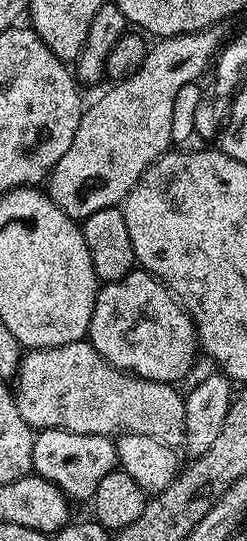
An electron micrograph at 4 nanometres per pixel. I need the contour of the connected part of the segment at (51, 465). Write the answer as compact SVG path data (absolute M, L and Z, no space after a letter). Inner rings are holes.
M41 428L32 445L33 474L52 481L71 500L93 500L96 485L118 467L118 448L113 438L104 435L85 435L64 429Z

